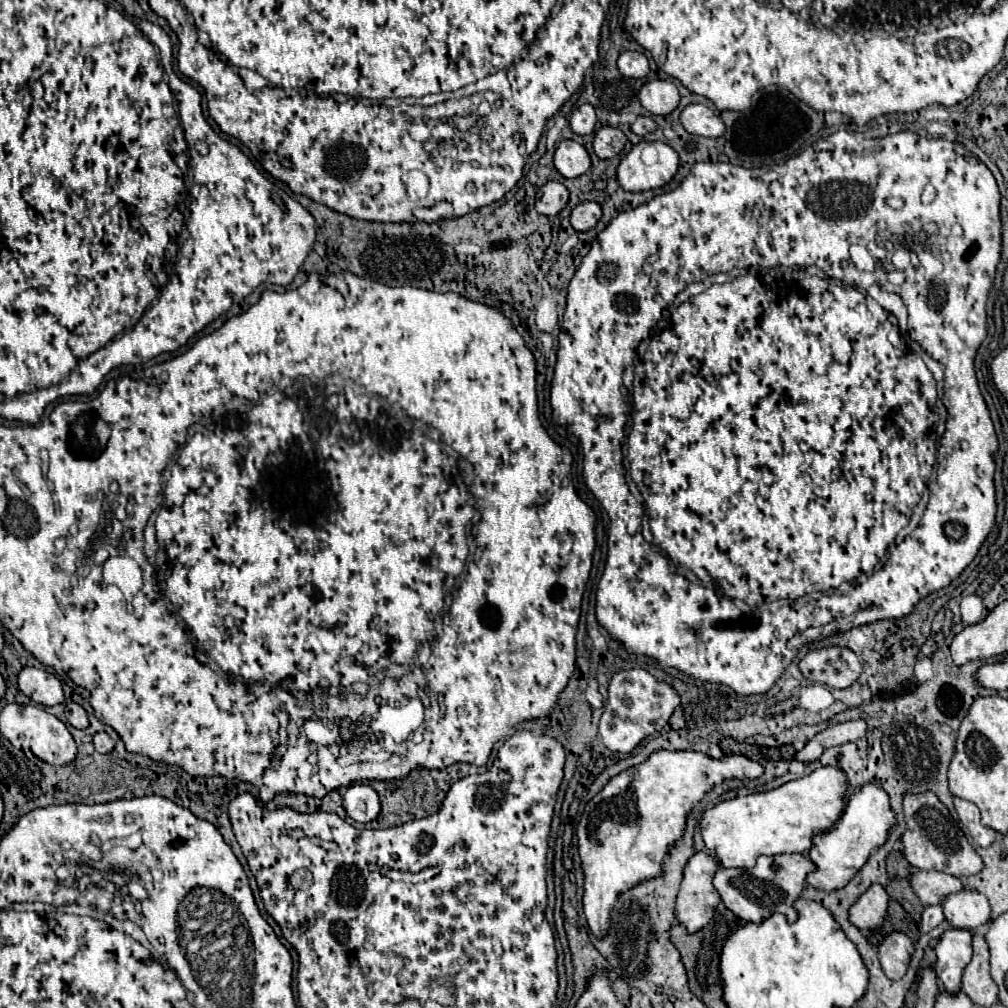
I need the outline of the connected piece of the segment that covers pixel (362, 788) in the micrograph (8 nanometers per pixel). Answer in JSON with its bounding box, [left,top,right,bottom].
[343,783,381,823]

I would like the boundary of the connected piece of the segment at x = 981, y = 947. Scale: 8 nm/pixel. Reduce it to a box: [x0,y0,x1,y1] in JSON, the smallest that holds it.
[963,933,997,1005]

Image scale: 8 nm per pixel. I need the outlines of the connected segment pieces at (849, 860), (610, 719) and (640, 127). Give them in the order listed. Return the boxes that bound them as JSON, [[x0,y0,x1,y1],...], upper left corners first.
[[807,785,895,891],[599,669,679,753],[631,117,657,137]]

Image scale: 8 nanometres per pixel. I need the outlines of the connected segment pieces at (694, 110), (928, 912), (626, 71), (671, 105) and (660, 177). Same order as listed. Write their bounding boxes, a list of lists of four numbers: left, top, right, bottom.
[[679,105,725,137],[921,905,945,933],[619,51,649,77],[641,81,679,115],[617,141,679,193]]

